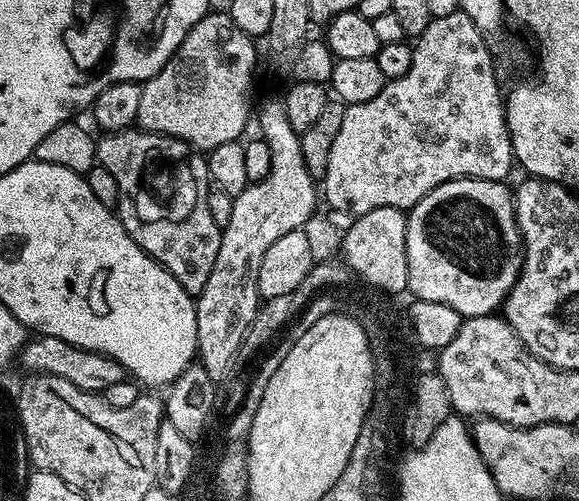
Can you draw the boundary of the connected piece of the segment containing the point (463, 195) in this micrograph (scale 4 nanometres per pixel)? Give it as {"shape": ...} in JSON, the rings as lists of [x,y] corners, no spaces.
{"shape":[[[449,180],[436,190],[432,190],[420,202],[409,209],[406,217],[406,253],[408,254],[408,288],[419,300],[428,302],[440,302],[444,306],[452,306],[464,318],[471,316],[489,316],[497,313],[506,303],[506,296],[514,288],[518,281],[518,275],[522,272],[522,235],[516,222],[516,210],[514,209],[514,194],[509,183],[501,180]]]}

